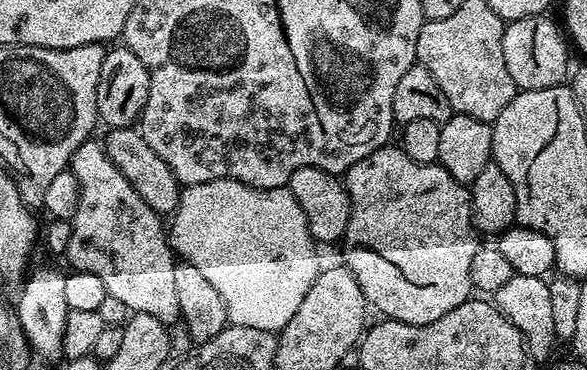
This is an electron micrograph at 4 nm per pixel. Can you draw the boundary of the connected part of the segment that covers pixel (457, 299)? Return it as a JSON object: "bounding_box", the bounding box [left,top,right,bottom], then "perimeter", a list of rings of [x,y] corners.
{"bounding_box":[340,146,480,326],"perimeter":[[[398,146],[377,148],[372,154],[360,158],[360,162],[353,164],[344,173],[344,183],[350,195],[350,217],[348,218],[348,230],[340,241],[340,249],[342,248],[342,256],[346,259],[343,260],[345,267],[350,269],[350,272],[356,278],[356,282],[360,282],[360,290],[364,290],[366,303],[373,311],[375,308],[376,311],[382,312],[378,314],[388,320],[399,320],[416,326],[424,326],[436,322],[436,318],[444,318],[444,314],[448,314],[448,310],[456,310],[456,306],[460,306],[466,300],[471,299],[472,258],[476,258],[476,250],[480,246],[480,233],[474,227],[470,190],[467,185],[456,182],[456,178],[452,178],[452,174],[448,174],[448,170],[444,170],[439,163],[421,164],[420,162],[412,162],[412,158],[408,158],[408,154]]]}

